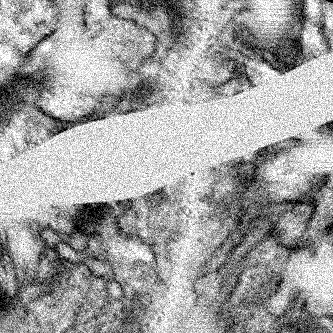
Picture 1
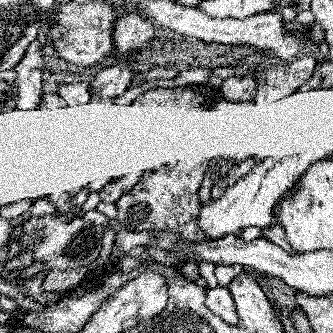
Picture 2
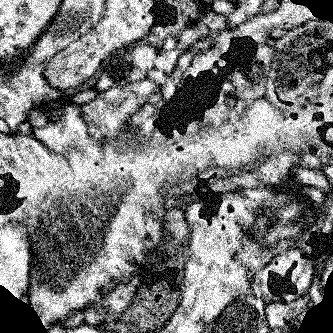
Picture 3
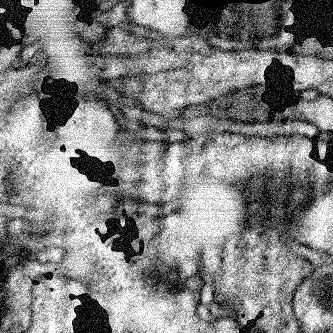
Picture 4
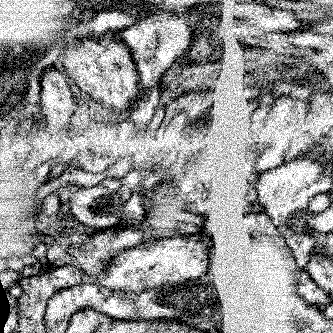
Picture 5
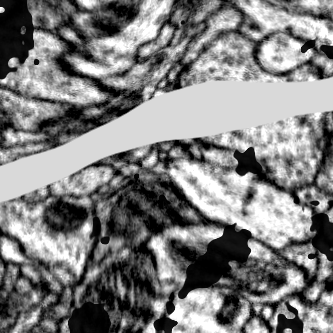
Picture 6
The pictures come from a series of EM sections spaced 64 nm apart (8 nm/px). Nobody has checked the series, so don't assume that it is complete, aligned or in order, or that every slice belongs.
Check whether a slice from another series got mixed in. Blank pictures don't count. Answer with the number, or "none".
6

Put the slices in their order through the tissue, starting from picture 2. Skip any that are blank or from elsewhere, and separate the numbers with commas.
2, 5, 1, 4, 3

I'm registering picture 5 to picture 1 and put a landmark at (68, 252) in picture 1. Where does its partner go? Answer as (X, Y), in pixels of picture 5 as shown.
(298, 256)

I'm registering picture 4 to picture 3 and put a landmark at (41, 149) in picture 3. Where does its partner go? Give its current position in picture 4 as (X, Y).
(202, 257)

